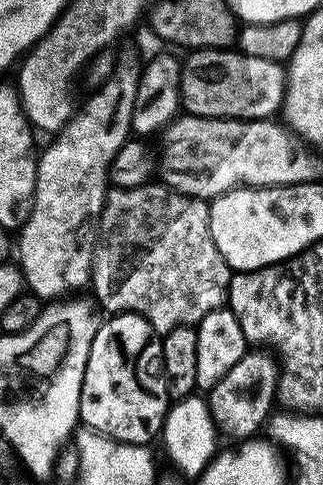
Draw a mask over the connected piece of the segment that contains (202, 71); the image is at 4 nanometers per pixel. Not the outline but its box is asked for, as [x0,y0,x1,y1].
[180,49,286,121]

